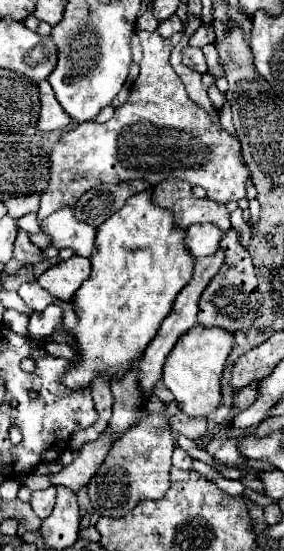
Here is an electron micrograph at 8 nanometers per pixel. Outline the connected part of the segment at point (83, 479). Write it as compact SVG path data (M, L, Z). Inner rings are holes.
M104 432L104 436L100 434L96 440L92 442L86 442L76 454L74 454L74 460L70 466L64 466L58 474L50 474L46 464L40 464L34 472L40 472L40 474L48 474L50 476L50 482L54 486L64 486L68 490L72 490L74 494L78 494L78 490L82 486L88 486L90 478L96 474L98 466L106 460L108 456L108 450L112 446L116 438L114 436L108 436Z

